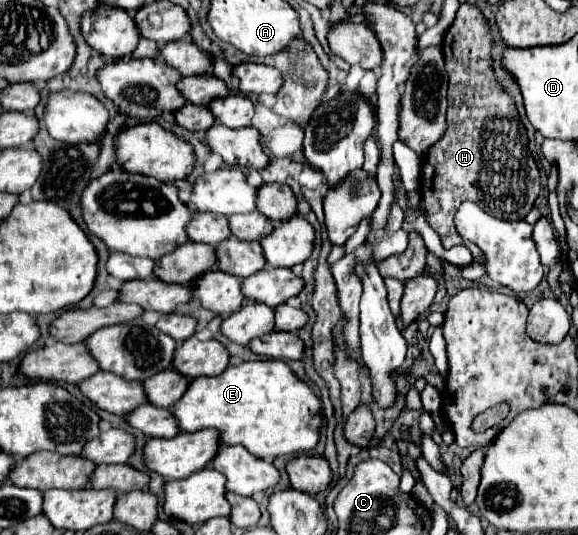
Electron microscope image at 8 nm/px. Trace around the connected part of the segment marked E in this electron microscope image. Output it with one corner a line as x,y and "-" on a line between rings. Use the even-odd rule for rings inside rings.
277,359
227,367
219,377
195,377
179,403
175,403
173,413
181,431
193,433
213,427
221,433
225,445
243,445
261,459
313,451
323,423
321,399
285,361

